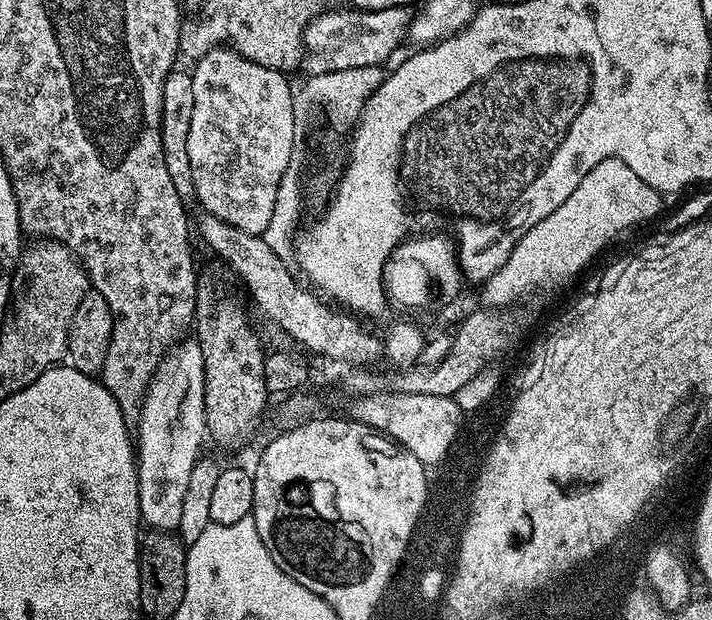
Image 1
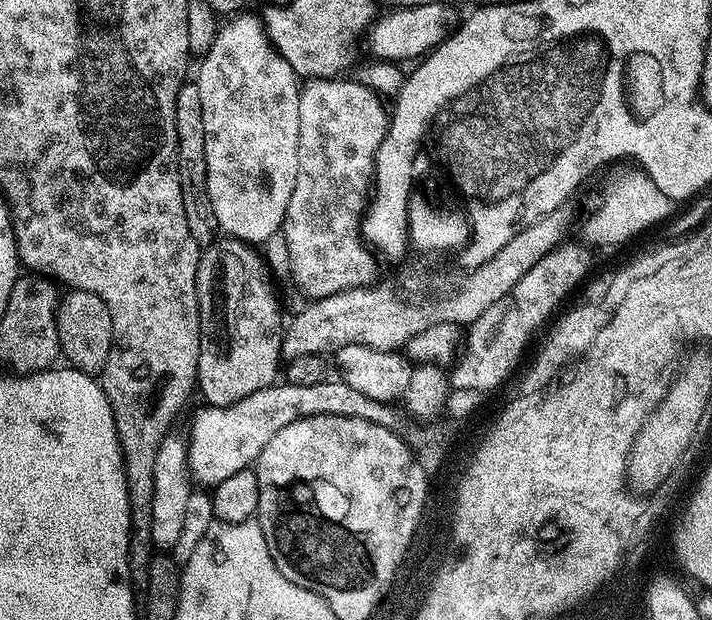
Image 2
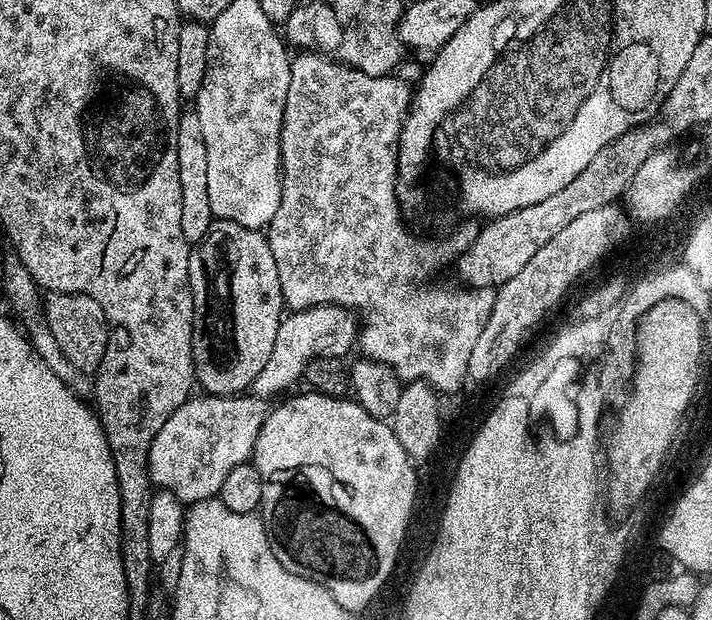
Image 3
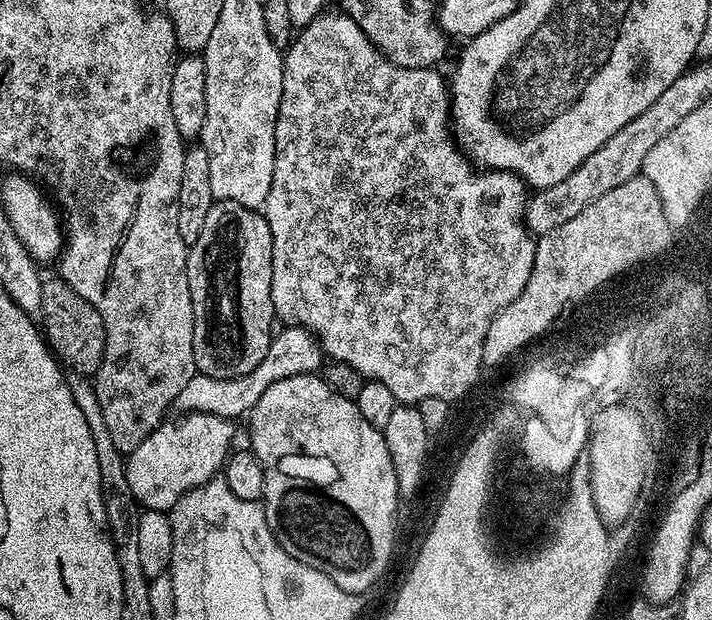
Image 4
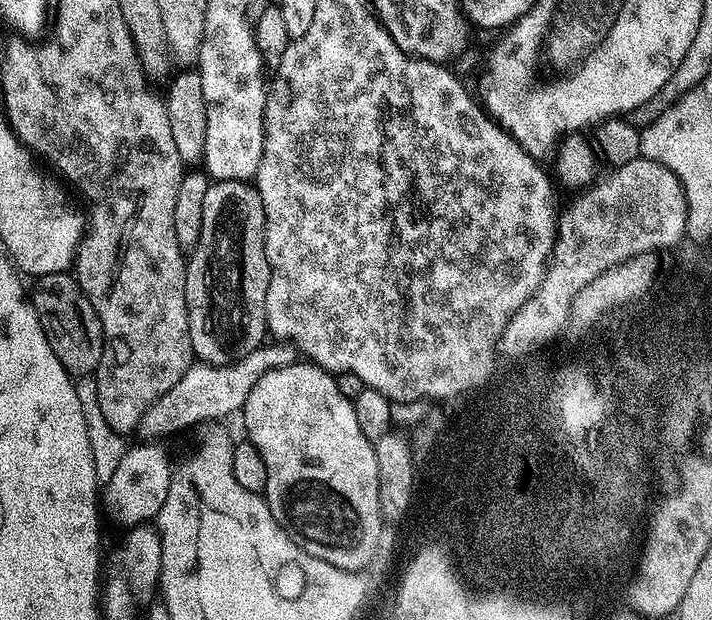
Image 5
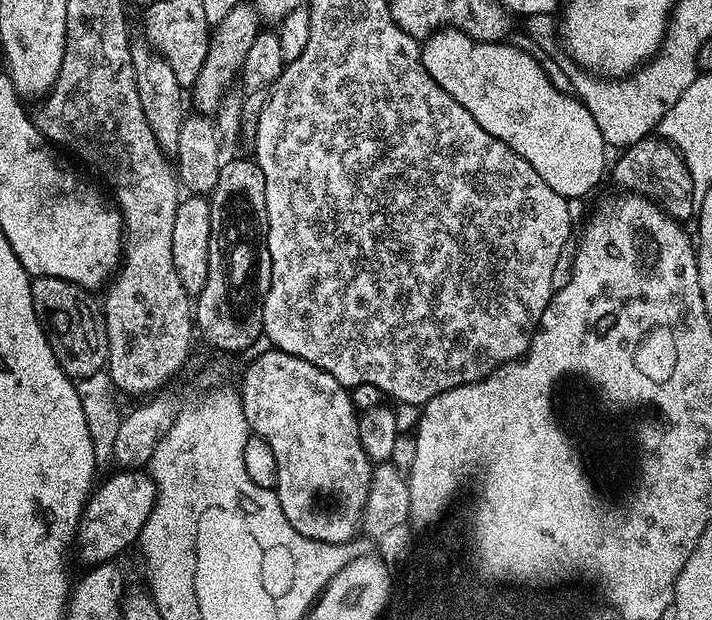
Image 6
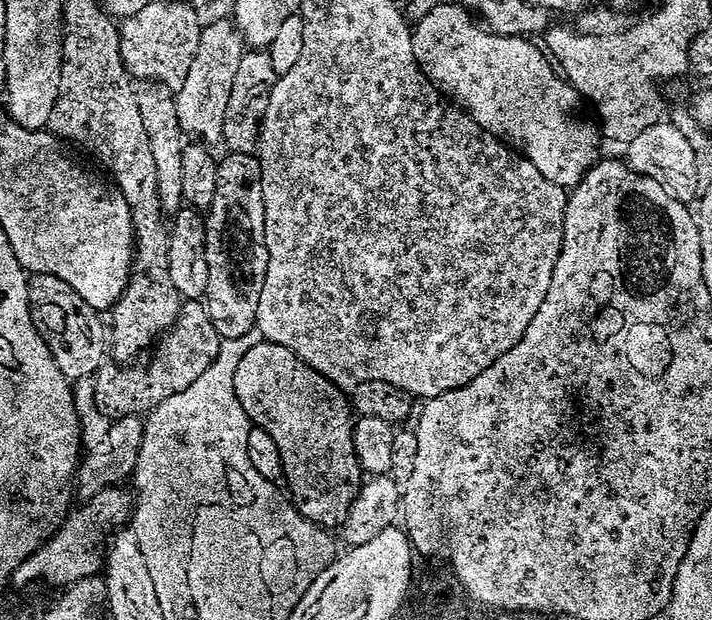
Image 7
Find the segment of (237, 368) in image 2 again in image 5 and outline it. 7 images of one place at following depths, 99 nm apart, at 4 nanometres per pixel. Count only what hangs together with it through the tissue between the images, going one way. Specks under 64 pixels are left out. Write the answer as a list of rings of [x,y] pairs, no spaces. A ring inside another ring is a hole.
[[[217,179],[209,183],[202,202],[202,234],[186,260],[186,306],[192,355],[202,364],[231,364],[265,343],[268,319],[262,315],[259,303],[248,301],[252,280],[244,273],[243,252],[264,251],[264,207],[260,192],[242,180]]]

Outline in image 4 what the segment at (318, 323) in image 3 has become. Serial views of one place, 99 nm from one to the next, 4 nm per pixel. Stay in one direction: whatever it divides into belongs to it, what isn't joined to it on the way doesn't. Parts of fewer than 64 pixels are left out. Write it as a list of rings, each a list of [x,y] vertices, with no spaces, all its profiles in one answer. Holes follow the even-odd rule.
[[[284,326],[273,335],[266,358],[262,358],[262,362],[258,362],[250,374],[242,374],[239,378],[210,378],[199,374],[192,376],[190,382],[182,386],[182,394],[178,394],[175,407],[181,408],[179,411],[184,414],[201,412],[225,416],[228,420],[235,421],[236,416],[247,417],[258,398],[262,398],[262,394],[266,394],[274,382],[282,382],[282,378],[291,376],[319,373],[322,368],[320,360],[322,361],[320,344],[311,332],[305,328]]]

